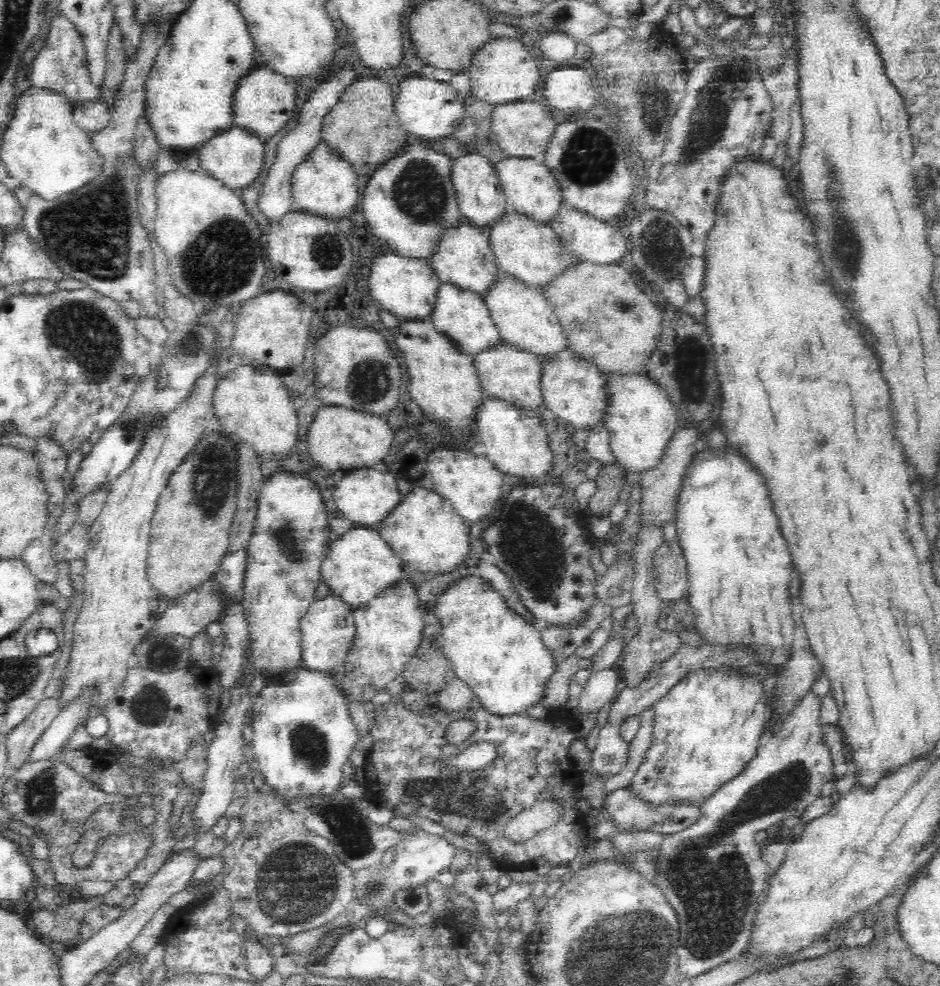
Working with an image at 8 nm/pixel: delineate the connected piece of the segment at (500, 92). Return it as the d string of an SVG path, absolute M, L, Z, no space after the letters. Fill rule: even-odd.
M518 38L492 40L487 46L478 50L472 58L472 65L467 71L471 75L471 94L494 108L520 102L522 98L534 94L536 86L541 82L538 63L536 56Z

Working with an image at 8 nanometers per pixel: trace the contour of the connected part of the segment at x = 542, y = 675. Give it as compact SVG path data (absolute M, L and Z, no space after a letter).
M476 575L460 577L438 598L434 614L443 627L440 634L444 639L444 654L450 659L455 676L472 689L485 712L498 718L516 716L542 702L546 682L555 671L554 657L542 641L539 626L528 623L508 608L490 583Z

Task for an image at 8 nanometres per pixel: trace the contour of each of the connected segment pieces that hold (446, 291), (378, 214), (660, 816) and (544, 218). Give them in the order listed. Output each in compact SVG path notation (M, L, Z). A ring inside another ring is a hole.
M441 284L438 294L431 321L435 329L448 337L462 355L476 357L477 354L482 354L486 350L494 350L496 346L503 343L484 299L478 297L478 294L460 290L452 284Z
M412 138L404 154L388 160L371 175L372 178L369 176L361 201L366 222L372 234L378 238L383 251L402 258L429 260L436 252L442 234L446 234L450 228L458 228L464 216L459 209L451 179L453 160L444 153L436 153L432 149L432 144L413 141L415 138Z
M617 788L608 792L604 798L605 807L608 814L613 816L612 823L617 834L638 834L638 832L652 832L656 834L672 835L682 832L686 827L696 822L699 815L699 807L692 805L664 805L660 808L650 806L638 800L628 788Z
M506 157L494 167L509 209L531 218L538 224L548 224L556 217L563 204L562 189L554 175L546 168L544 160Z

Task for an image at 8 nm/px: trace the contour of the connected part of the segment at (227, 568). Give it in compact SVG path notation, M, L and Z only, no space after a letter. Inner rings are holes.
M247 548L236 550L232 554L228 553L221 561L219 570L214 573L214 577L218 579L218 583L224 589L224 598L227 604L234 599L241 600L243 598L243 578L247 559Z

